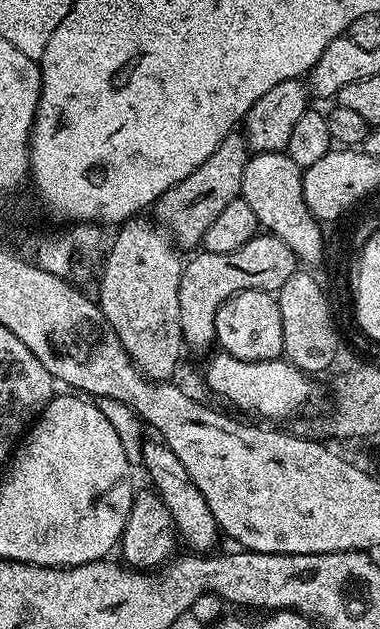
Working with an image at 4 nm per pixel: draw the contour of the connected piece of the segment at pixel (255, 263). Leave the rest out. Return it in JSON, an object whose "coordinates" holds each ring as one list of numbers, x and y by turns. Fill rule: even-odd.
{"coordinates":[[268,234,252,236,246,244,231,250,231,254,211,254,204,250,184,261,182,278,179,282,179,323,182,327,184,347,190,352,208,353,209,347,214,347,215,314,235,294,247,290,263,290,277,293,291,278,291,274,298,271,299,261,287,242]]}

